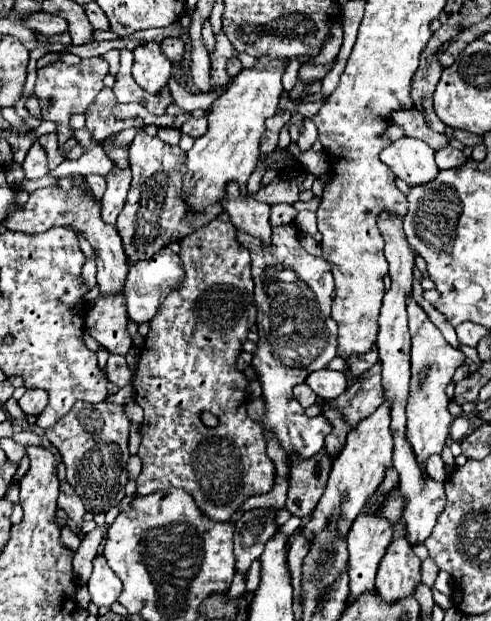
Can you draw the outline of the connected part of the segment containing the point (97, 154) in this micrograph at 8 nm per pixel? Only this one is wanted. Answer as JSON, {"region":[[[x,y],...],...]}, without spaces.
{"region":[[[81,128],[74,131],[74,138],[83,147],[84,153],[77,161],[63,161],[55,170],[49,171],[49,175],[57,178],[76,175],[90,175],[90,173],[110,173],[110,159],[106,157],[104,149],[88,129]]]}

